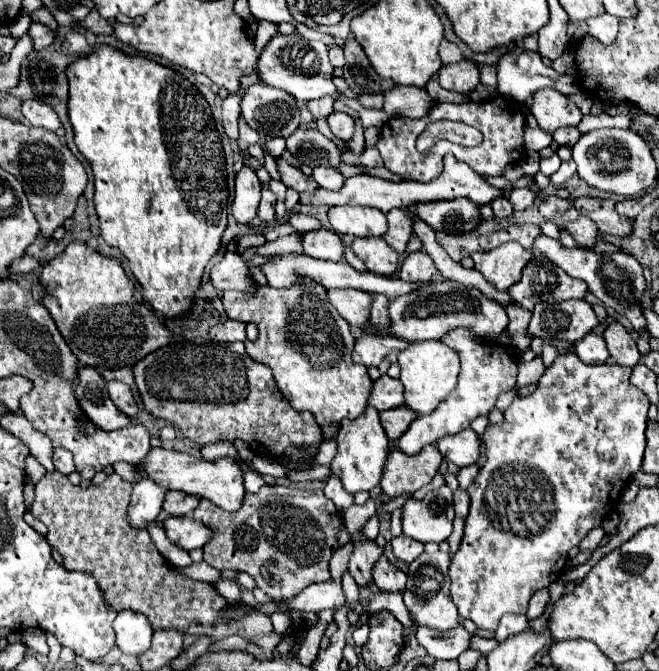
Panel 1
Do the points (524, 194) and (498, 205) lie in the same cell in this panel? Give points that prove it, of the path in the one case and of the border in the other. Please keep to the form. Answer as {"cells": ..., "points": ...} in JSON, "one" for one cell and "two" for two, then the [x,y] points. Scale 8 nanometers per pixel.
{"cells":"two","points":[[508,198],[515,213]]}

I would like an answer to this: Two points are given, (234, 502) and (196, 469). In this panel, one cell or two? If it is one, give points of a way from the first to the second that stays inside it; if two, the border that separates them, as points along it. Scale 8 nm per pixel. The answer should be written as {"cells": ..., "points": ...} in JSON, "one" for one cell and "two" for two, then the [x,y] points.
{"cells":"one","points":[[217,486]]}

